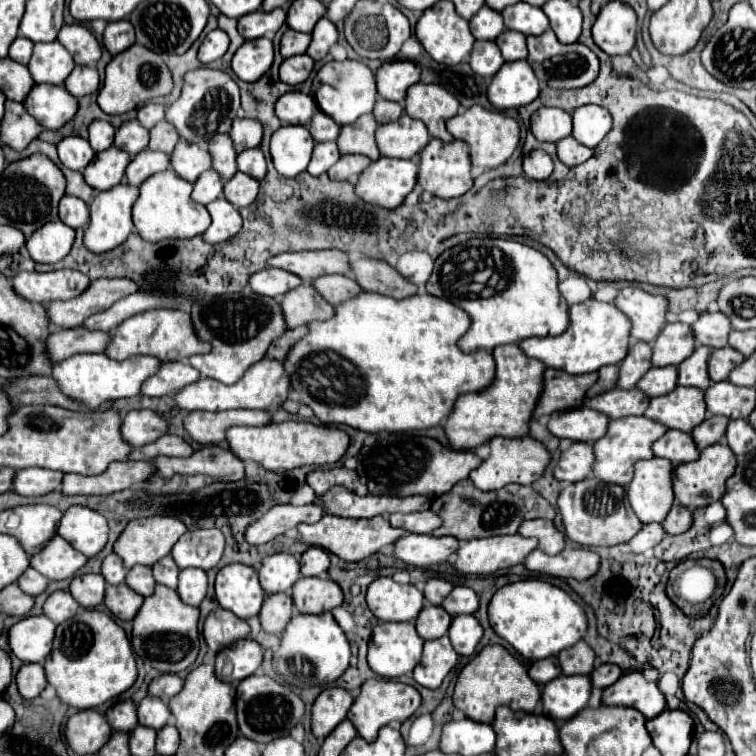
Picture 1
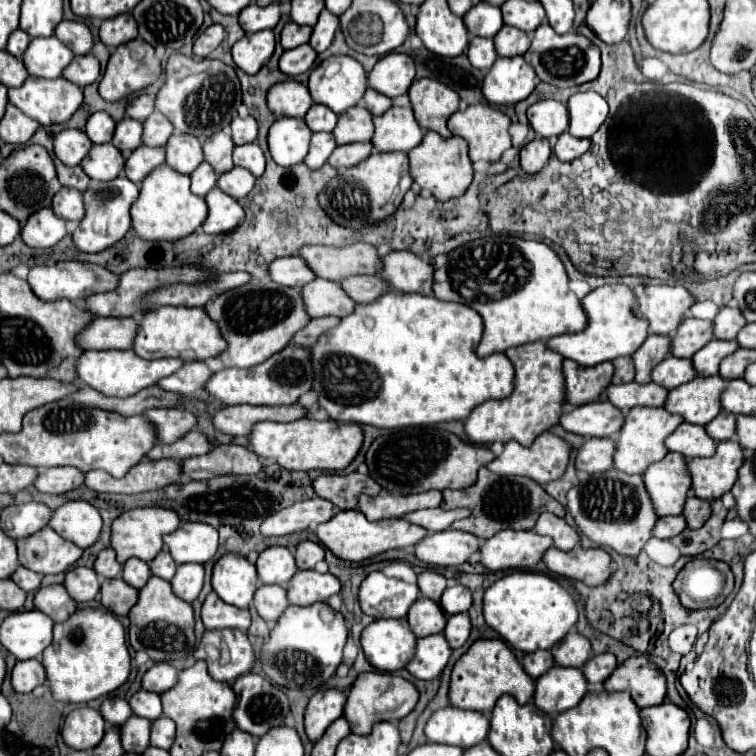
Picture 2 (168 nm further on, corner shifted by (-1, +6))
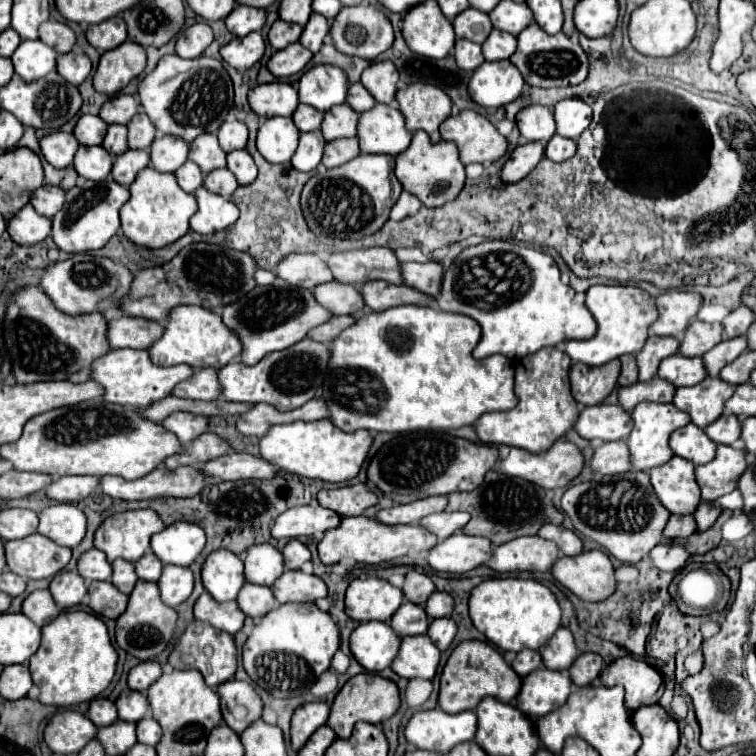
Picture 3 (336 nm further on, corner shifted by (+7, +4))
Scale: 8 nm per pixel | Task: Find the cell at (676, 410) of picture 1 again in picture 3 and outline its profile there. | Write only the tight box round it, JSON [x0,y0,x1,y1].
[673,377,733,429]

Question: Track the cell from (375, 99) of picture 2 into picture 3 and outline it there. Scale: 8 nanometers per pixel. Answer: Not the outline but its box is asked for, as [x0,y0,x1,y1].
[347,83,375,113]

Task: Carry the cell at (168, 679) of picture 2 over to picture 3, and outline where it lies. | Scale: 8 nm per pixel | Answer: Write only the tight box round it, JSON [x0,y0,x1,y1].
[127,661,163,693]

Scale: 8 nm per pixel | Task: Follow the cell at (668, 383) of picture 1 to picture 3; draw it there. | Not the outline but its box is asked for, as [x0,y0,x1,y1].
[657,355,705,387]

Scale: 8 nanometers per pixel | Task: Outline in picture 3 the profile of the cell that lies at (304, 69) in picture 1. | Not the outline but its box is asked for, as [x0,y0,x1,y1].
[267,43,313,77]

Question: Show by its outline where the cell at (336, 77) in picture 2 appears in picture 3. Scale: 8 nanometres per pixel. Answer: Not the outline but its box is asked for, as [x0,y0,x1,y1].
[299,65,347,111]

